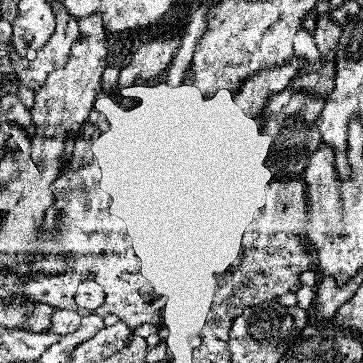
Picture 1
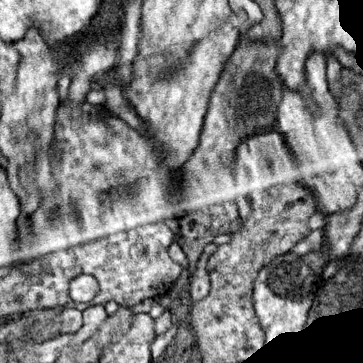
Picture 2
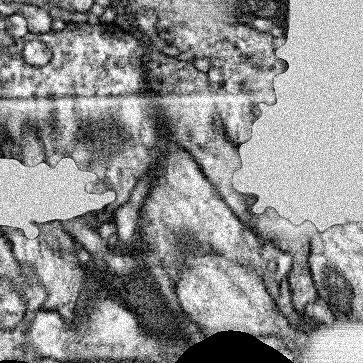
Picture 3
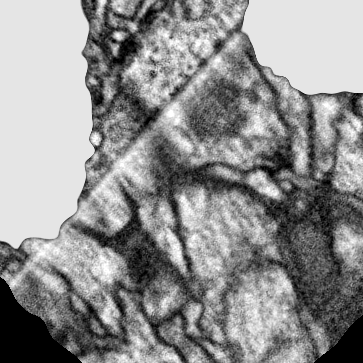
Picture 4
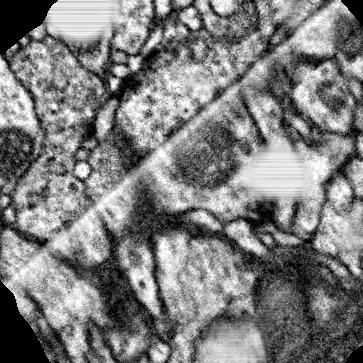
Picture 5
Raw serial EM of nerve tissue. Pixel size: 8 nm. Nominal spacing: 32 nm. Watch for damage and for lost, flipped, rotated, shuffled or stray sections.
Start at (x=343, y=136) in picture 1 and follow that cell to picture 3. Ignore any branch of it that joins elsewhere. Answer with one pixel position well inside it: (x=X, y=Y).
(x=350, y=251)

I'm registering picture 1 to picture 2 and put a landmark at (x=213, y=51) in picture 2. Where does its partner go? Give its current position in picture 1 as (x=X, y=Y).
(x=264, y=85)

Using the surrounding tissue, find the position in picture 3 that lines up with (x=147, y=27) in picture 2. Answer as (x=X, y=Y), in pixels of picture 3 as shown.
(x=179, y=281)

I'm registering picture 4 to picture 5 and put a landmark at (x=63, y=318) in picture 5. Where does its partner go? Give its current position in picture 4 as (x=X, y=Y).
(x=92, y=288)

